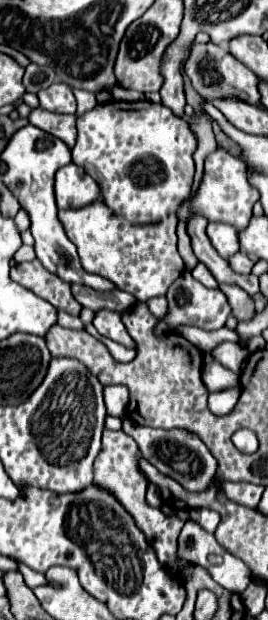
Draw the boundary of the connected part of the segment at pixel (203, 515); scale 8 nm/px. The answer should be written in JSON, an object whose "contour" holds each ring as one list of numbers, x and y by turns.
{"contour":[[192,510,190,518,196,520,200,526,204,526,204,530,214,532,220,524,220,514,214,510]]}

